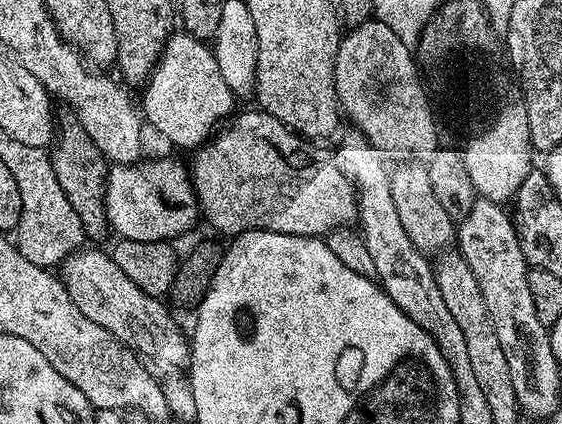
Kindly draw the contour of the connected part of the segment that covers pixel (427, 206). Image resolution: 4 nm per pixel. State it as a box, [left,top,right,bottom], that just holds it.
[389,161,458,257]

